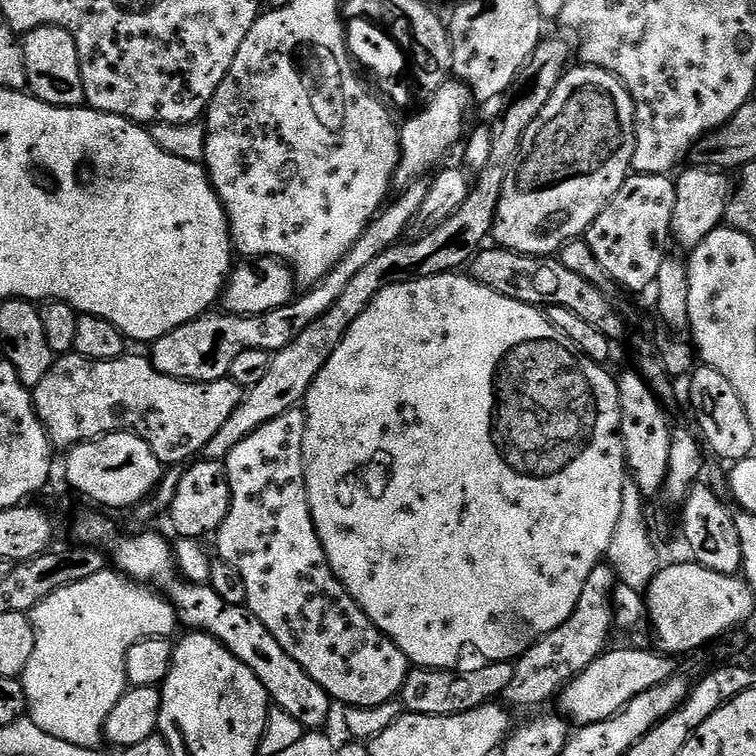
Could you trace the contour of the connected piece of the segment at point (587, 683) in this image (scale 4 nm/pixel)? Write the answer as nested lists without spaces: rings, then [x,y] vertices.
[[[616,648],[601,654],[597,660],[590,662],[582,674],[578,674],[558,697],[559,711],[573,725],[585,728],[598,722],[606,722],[614,714],[618,714],[638,694],[646,694],[646,690],[654,690],[662,682],[671,680],[677,675],[678,668],[671,655],[651,652],[648,648]]]

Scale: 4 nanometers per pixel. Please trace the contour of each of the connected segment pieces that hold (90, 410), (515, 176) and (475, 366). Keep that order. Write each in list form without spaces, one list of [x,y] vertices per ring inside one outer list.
[[[64,354],[53,359],[50,374],[38,382],[34,389],[34,401],[36,415],[52,438],[73,436],[73,441],[83,442],[108,432],[135,432],[150,445],[161,464],[184,466],[203,453],[210,438],[222,430],[226,418],[238,410],[244,394],[245,389],[227,378],[205,384],[170,378],[159,372],[147,355],[125,354],[113,360],[88,360],[85,356]]]
[[[572,66],[564,73],[563,78],[558,82],[554,94],[550,94],[550,102],[542,106],[542,114],[530,122],[526,134],[522,138],[520,147],[520,157],[510,174],[506,178],[506,186],[502,186],[502,198],[498,202],[496,211],[496,220],[492,223],[491,239],[499,247],[509,248],[512,252],[517,252],[523,256],[547,256],[555,257],[563,249],[564,245],[569,244],[571,240],[581,239],[587,233],[588,227],[602,214],[602,210],[612,201],[614,194],[628,181],[630,173],[633,171],[632,159],[636,149],[636,107],[632,101],[632,95],[626,90],[624,83],[614,74],[610,74],[601,68],[591,66]]]
[[[444,272],[440,276],[419,276],[417,280],[407,280],[401,284],[386,286],[371,302],[358,314],[358,318],[346,330],[338,350],[330,354],[330,362],[322,366],[318,378],[310,386],[302,405],[306,418],[306,438],[304,439],[304,477],[306,478],[306,494],[308,505],[312,511],[312,521],[316,527],[318,538],[322,542],[322,550],[330,562],[332,572],[342,582],[342,586],[358,602],[358,606],[402,650],[409,665],[418,668],[451,669],[460,660],[464,648],[472,647],[481,652],[485,661],[506,660],[515,661],[527,650],[531,644],[536,644],[550,630],[558,630],[570,614],[574,614],[574,606],[578,606],[578,597],[582,595],[582,586],[586,586],[586,578],[590,578],[590,570],[594,570],[608,555],[610,538],[614,538],[614,530],[618,526],[618,518],[622,514],[622,490],[626,483],[626,461],[624,458],[624,443],[620,437],[620,395],[616,389],[614,376],[603,364],[596,364],[566,334],[562,334],[551,324],[547,315],[541,309],[518,302],[514,298],[506,298],[486,286],[482,286],[471,275]]]

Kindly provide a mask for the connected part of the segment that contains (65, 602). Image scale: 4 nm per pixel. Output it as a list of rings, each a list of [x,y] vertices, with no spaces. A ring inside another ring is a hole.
[[[115,570],[99,572],[94,574],[94,578],[86,578],[83,582],[74,582],[74,586],[66,586],[62,590],[50,594],[50,598],[46,598],[37,608],[32,609],[30,619],[34,630],[34,654],[30,654],[30,662],[26,662],[26,670],[22,677],[28,703],[27,715],[34,722],[38,722],[38,726],[42,726],[42,730],[46,730],[46,734],[54,734],[54,738],[62,738],[62,742],[74,742],[74,746],[86,746],[87,748],[98,748],[105,743],[104,723],[106,718],[110,714],[110,710],[114,710],[116,703],[123,698],[124,693],[130,687],[126,674],[126,654],[130,654],[130,646],[151,636],[175,637],[177,635],[176,628],[178,629],[176,612],[167,596],[149,585],[138,584],[135,580],[125,576],[123,572]]]

